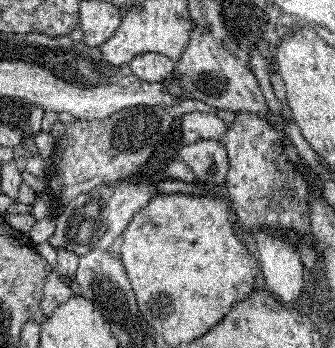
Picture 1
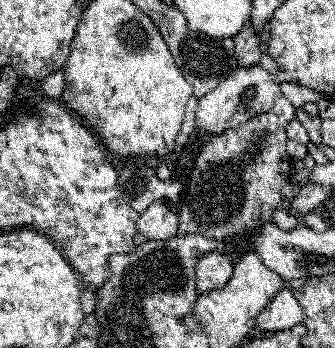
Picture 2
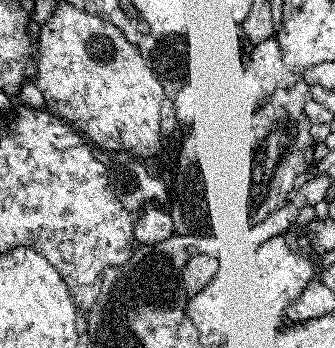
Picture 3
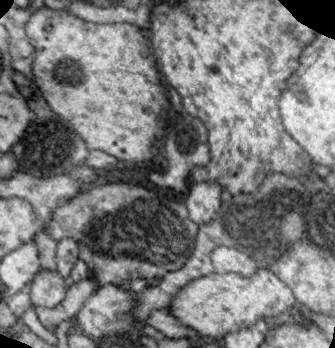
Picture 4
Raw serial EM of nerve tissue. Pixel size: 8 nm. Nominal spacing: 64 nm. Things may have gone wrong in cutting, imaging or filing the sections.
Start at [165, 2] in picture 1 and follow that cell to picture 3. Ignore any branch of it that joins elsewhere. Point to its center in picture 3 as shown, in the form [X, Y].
[279, 275]

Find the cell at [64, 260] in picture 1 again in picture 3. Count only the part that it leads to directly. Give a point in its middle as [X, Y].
[258, 26]

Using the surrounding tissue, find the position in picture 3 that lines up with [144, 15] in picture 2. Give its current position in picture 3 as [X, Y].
[111, 31]

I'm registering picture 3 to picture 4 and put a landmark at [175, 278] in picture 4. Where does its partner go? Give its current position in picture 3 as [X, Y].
[272, 220]

